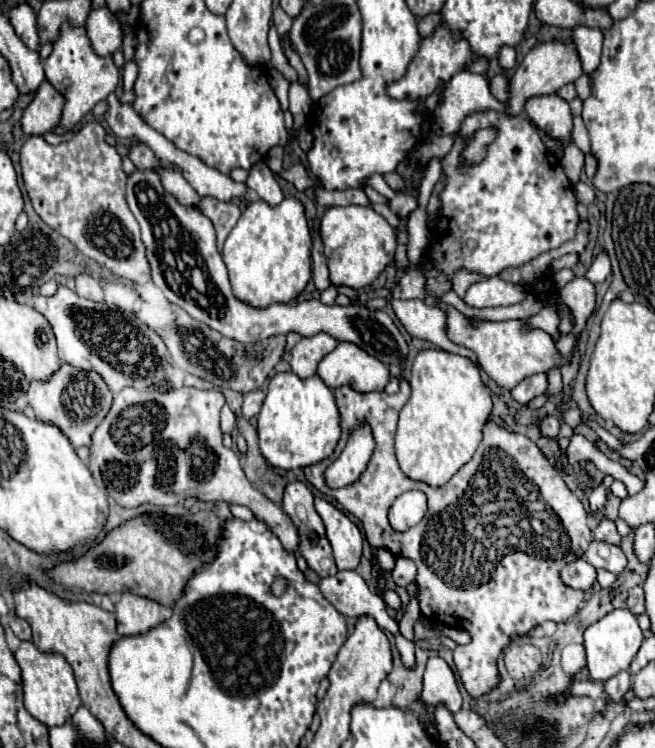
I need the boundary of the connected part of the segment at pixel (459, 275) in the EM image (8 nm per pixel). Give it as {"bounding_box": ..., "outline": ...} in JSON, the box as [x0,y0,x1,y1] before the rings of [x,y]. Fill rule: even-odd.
{"bounding_box":[452,270,486,298],"outline":[[[458,270],[452,278],[452,290],[462,298],[466,294],[466,290],[476,284],[476,282],[484,282],[486,278],[482,274],[476,274],[476,272],[466,272],[466,270]]]}

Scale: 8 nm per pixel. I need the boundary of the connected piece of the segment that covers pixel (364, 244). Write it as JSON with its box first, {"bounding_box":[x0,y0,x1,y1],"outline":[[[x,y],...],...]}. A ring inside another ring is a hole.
{"bounding_box":[320,206,398,290],"outline":[[[332,206],[326,210],[320,224],[320,236],[330,268],[330,282],[334,286],[350,286],[354,290],[370,286],[380,272],[394,262],[398,246],[394,228],[372,208],[362,206]]]}

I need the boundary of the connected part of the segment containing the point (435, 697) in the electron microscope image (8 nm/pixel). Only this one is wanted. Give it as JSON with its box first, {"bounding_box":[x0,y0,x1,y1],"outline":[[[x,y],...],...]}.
{"bounding_box":[422,658,462,714],"outline":[[[430,658],[424,672],[422,700],[428,706],[442,704],[448,712],[456,714],[462,708],[460,690],[450,666],[442,658]]]}

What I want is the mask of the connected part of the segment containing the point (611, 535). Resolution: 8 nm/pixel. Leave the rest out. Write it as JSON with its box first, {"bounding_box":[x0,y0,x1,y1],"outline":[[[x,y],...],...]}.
{"bounding_box":[592,518,620,544],"outline":[[[600,518],[598,526],[592,530],[592,536],[594,536],[596,540],[608,542],[608,544],[618,544],[618,542],[620,542],[620,534],[616,532],[614,522],[608,520],[608,518]]]}

